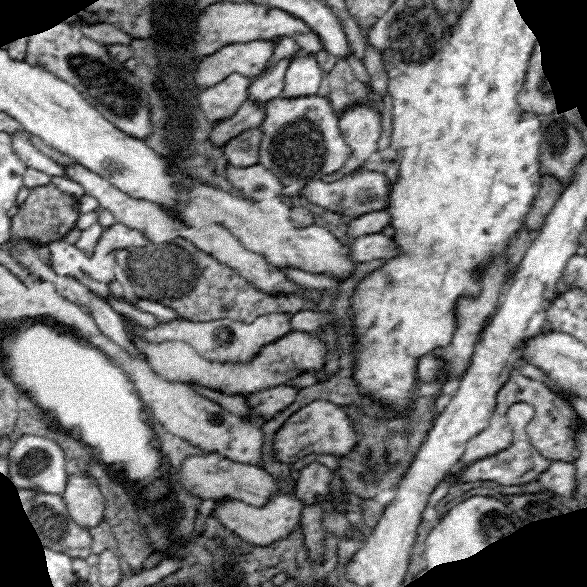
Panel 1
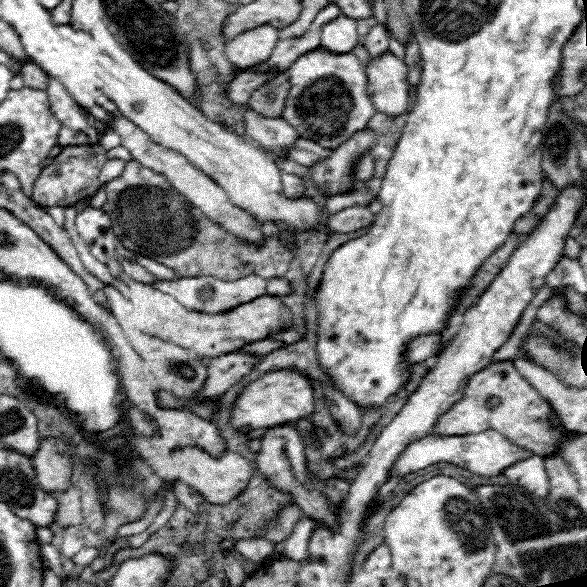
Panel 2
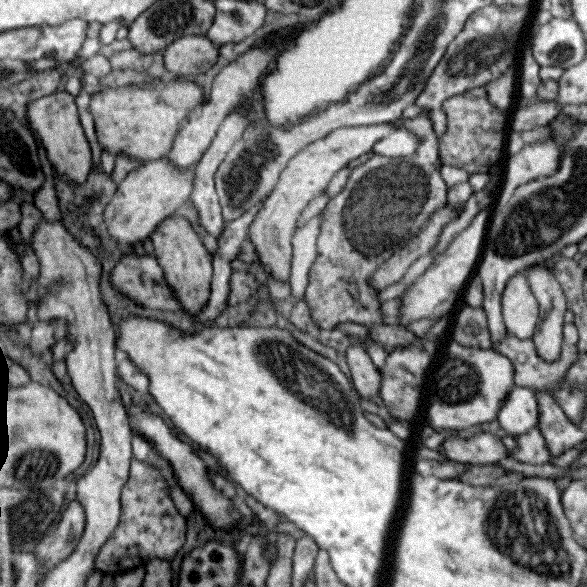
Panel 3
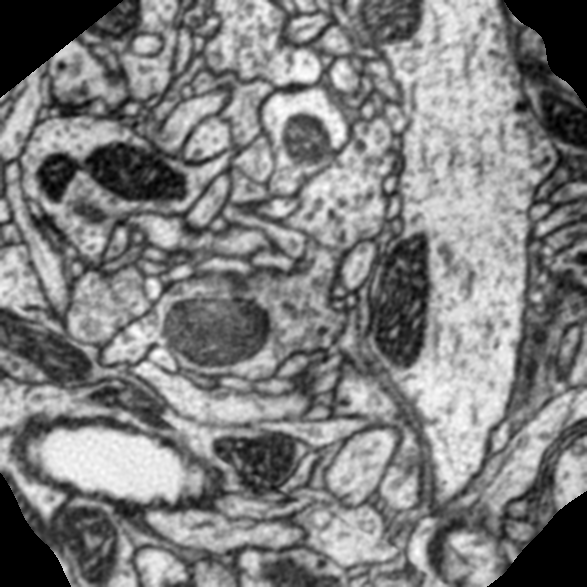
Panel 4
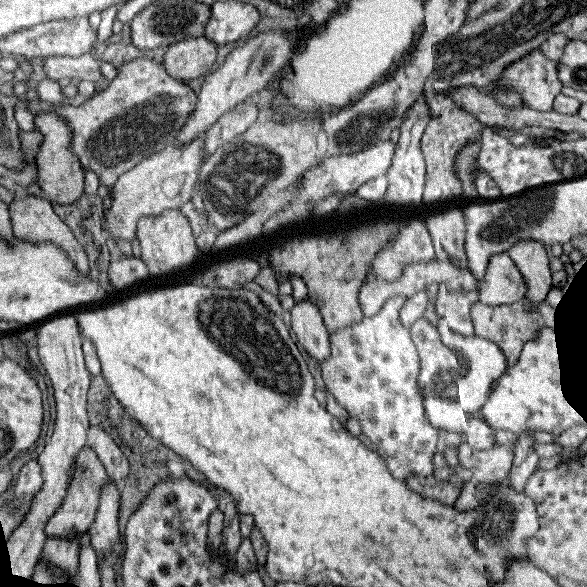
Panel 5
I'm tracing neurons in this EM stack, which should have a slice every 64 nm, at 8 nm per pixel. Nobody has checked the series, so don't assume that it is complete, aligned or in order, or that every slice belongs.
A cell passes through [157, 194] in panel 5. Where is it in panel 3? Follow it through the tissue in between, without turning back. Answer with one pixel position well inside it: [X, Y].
[154, 192]

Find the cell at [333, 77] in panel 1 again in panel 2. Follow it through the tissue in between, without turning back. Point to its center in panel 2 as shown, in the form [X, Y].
[376, 39]

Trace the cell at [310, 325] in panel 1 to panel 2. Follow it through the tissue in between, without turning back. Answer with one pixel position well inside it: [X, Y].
[278, 286]

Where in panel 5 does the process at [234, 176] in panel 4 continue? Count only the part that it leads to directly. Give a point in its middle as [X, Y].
[450, 278]

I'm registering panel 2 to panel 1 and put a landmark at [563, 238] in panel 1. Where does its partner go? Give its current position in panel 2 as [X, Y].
[554, 233]

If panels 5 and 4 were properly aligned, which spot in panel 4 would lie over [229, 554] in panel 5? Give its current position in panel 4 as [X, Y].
[568, 208]

